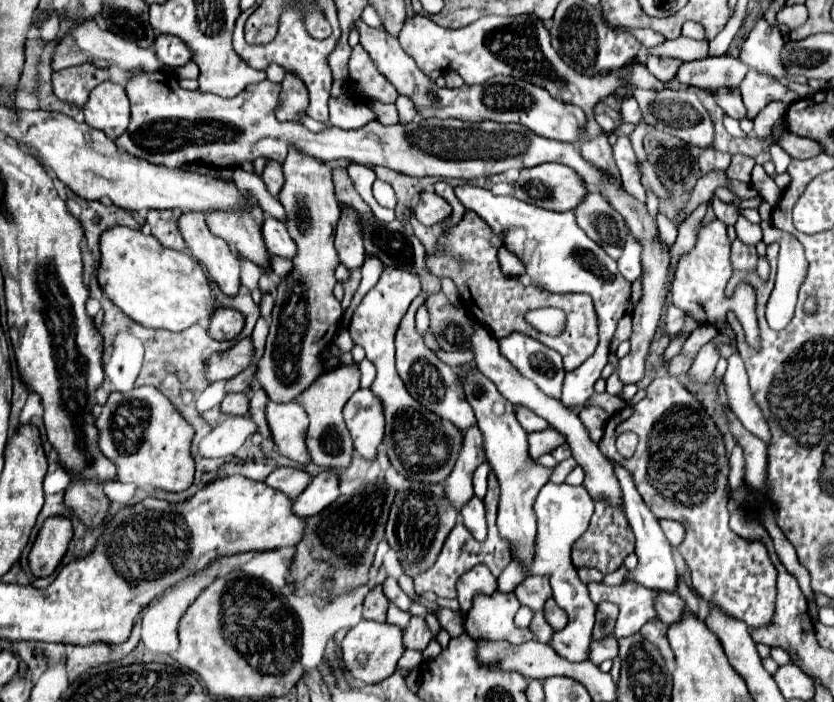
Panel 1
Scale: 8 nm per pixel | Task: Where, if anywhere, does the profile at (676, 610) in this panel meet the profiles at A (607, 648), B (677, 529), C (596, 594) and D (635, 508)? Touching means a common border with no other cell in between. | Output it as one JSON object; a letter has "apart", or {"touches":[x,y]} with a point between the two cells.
{"A":"apart","B":"apart","C":{"touches":[654,604]},"D":{"touches":[666,591]}}

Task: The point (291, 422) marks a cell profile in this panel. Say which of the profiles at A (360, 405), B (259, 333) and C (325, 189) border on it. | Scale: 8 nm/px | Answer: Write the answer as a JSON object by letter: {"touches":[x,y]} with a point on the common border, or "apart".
{"A":"apart","B":"apart","C":{"touches":[281,402]}}

